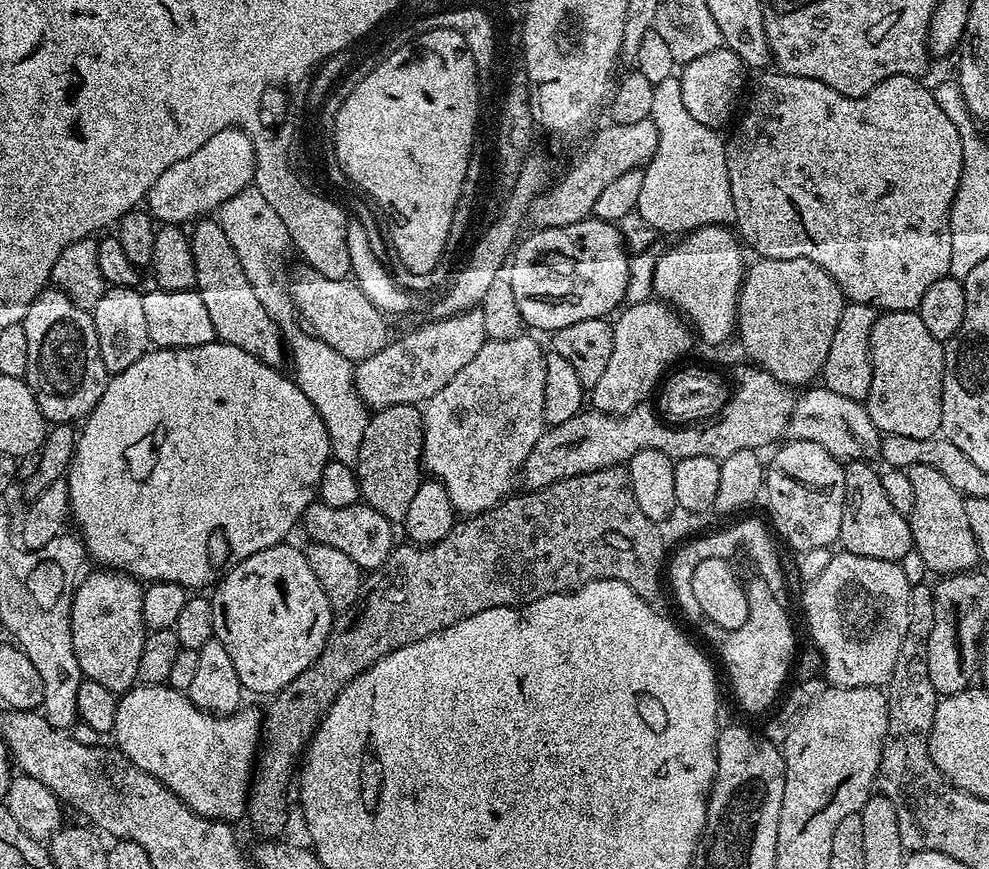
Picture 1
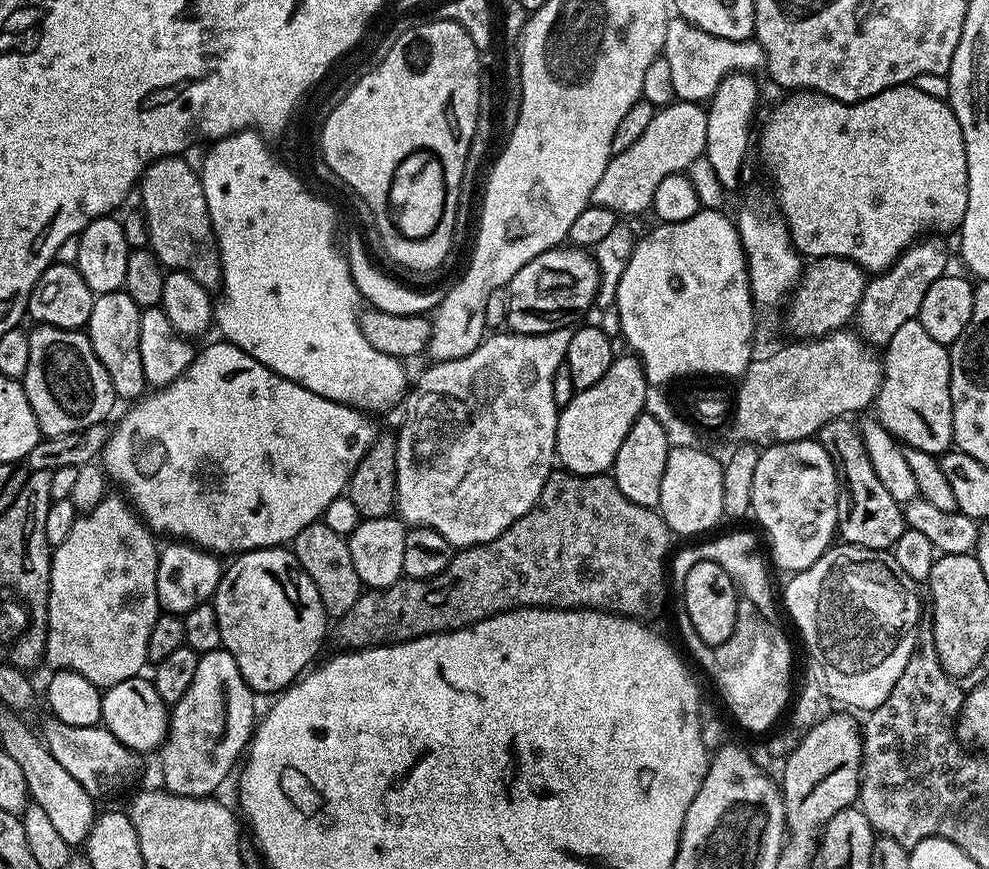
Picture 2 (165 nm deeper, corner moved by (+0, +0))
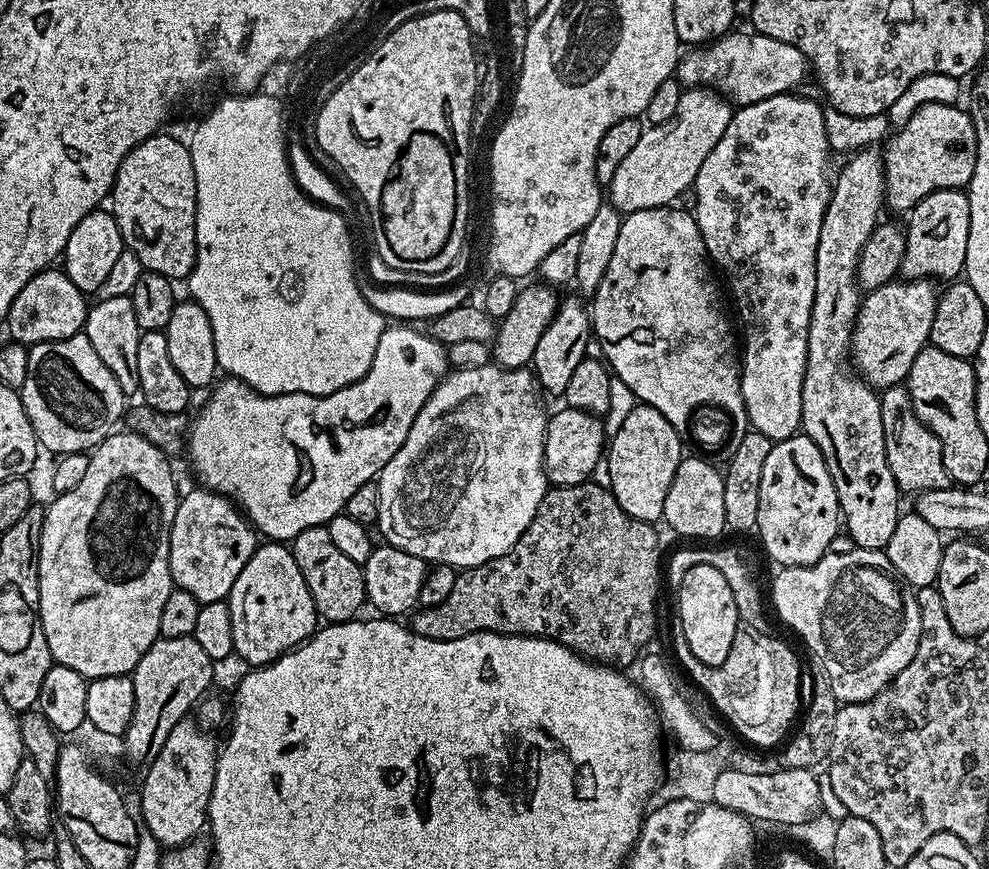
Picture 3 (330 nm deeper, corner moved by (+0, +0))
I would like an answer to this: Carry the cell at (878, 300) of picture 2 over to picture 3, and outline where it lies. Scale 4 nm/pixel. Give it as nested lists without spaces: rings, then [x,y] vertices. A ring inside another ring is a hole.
[[[959,188],[950,190],[934,190],[934,194],[926,194],[922,202],[918,202],[907,213],[904,237],[906,238],[906,252],[902,254],[902,264],[899,275],[906,280],[927,280],[952,282],[963,273],[966,262],[966,242],[970,238],[970,202],[967,191]]]

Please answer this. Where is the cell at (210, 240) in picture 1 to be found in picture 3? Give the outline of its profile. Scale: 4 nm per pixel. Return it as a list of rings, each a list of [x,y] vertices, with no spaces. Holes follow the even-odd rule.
[[[157,134],[144,140],[122,158],[122,166],[112,184],[110,211],[118,222],[124,247],[142,262],[149,272],[157,272],[173,282],[183,281],[194,270],[196,261],[196,179],[192,149],[172,136]]]

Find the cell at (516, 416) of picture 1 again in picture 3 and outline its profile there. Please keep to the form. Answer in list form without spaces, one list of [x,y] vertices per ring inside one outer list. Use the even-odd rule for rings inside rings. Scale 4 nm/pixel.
[[[495,362],[480,364],[477,368],[460,368],[449,371],[448,375],[437,384],[434,394],[418,410],[418,418],[414,418],[414,426],[410,426],[410,434],[406,434],[406,442],[386,462],[386,466],[380,471],[375,481],[378,486],[378,518],[375,527],[380,528],[383,543],[394,546],[398,550],[406,550],[406,554],[414,554],[414,558],[422,558],[429,565],[446,564],[450,568],[463,570],[482,566],[494,558],[502,558],[522,538],[526,526],[534,522],[534,514],[538,514],[538,506],[542,498],[549,490],[548,473],[544,466],[544,443],[548,433],[549,413],[544,412],[544,404],[540,401],[542,389],[536,383],[536,377],[527,367],[523,368],[501,368]]]

